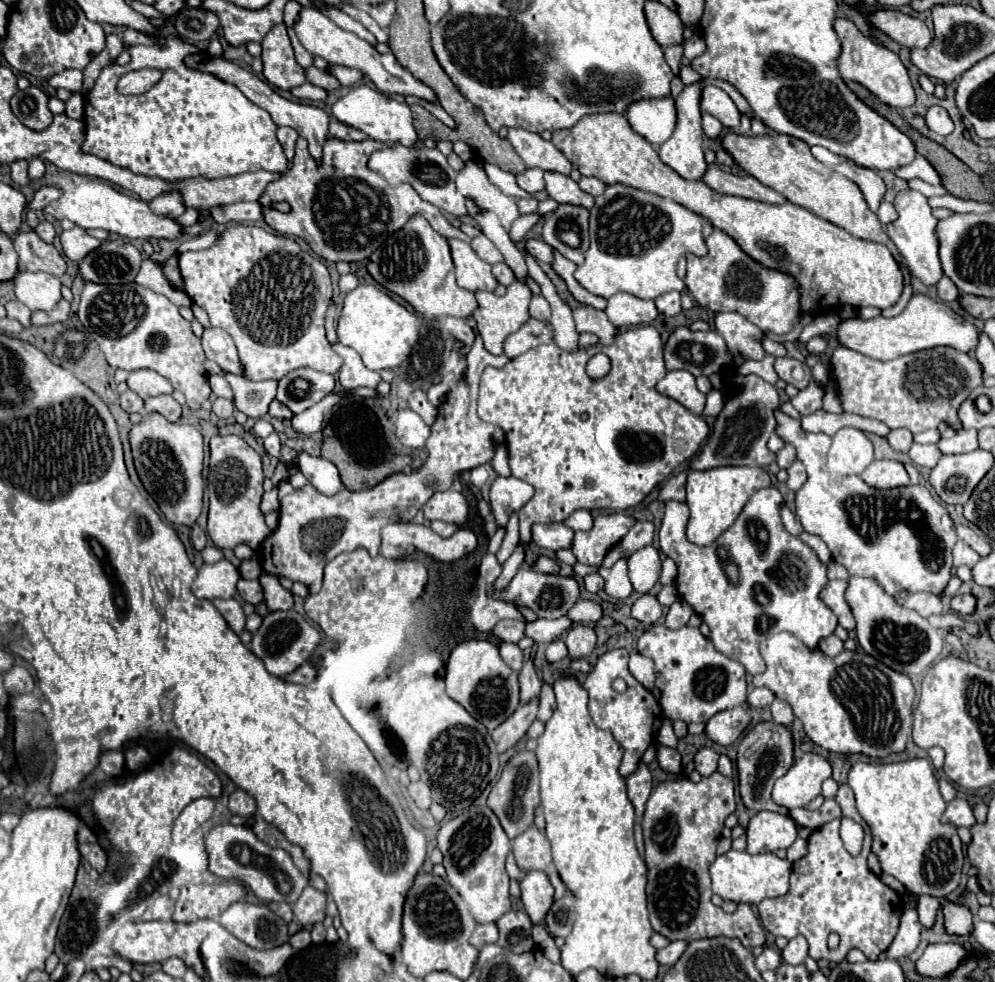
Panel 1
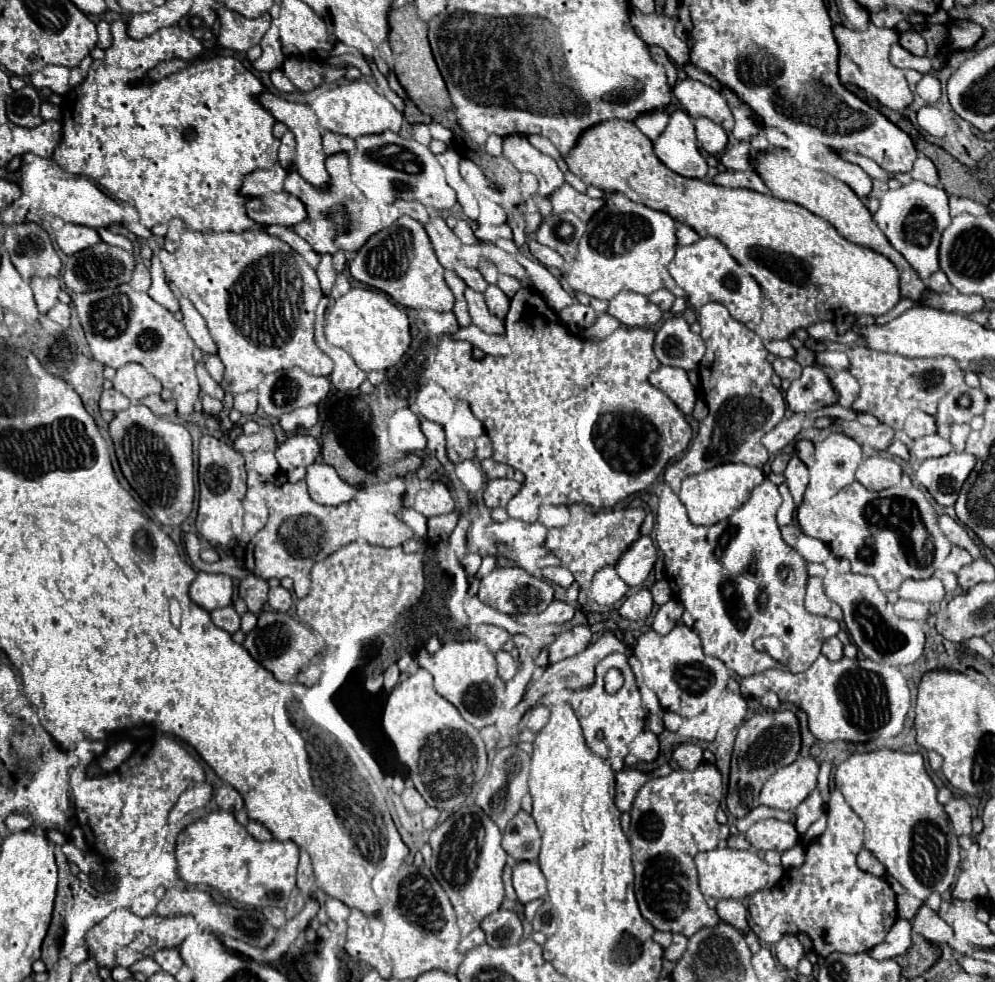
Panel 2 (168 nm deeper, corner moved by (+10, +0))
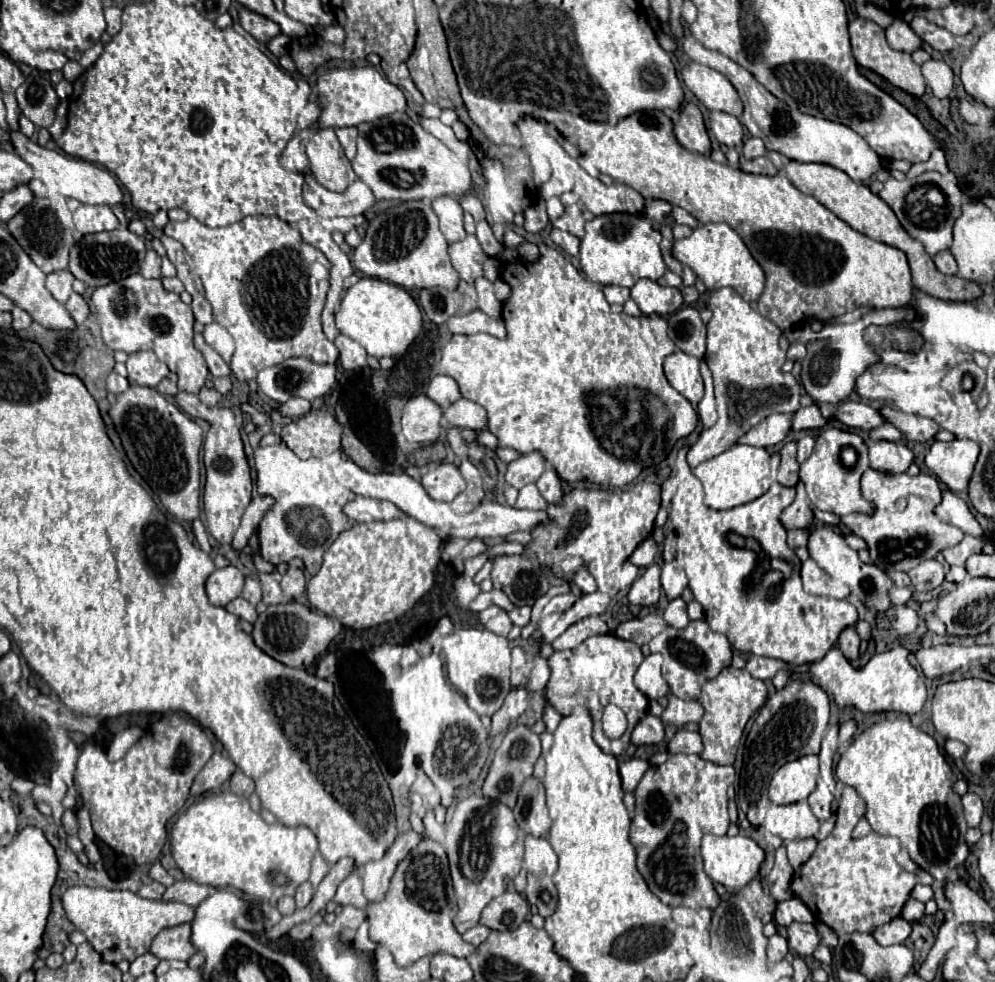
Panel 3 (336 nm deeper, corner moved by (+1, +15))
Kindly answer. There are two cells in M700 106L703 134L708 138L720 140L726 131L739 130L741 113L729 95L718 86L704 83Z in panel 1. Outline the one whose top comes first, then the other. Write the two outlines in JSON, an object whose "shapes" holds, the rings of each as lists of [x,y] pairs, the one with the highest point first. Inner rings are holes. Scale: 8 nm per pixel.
{"shapes":[[[[704,83],[700,101],[701,110],[718,119],[726,131],[738,131],[741,113],[724,90],[714,84]]],[[[703,111],[701,112],[701,125],[703,127],[703,134],[713,140],[720,140],[726,132],[725,127],[723,127],[716,117]]]]}

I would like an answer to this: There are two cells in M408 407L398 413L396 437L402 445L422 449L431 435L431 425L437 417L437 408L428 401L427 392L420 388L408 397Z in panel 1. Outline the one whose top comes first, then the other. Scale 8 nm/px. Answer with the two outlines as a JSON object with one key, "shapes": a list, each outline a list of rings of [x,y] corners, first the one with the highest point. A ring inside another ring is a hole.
{"shapes":[[[[416,388],[415,391],[408,397],[408,407],[415,411],[416,414],[422,417],[426,425],[431,426],[437,417],[437,408],[428,401],[427,392],[420,388]]],[[[403,409],[396,419],[396,437],[402,445],[422,449],[431,435],[431,426],[424,423],[422,417],[412,409]]]]}

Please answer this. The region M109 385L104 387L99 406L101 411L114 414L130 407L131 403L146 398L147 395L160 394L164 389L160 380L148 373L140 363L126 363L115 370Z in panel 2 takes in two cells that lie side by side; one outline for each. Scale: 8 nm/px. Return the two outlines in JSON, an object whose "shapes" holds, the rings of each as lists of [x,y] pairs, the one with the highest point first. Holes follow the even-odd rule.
{"shapes":[[[[126,363],[115,370],[114,378],[109,385],[125,395],[131,403],[139,402],[147,395],[160,394],[164,389],[160,380],[148,373],[140,363]]],[[[104,387],[102,396],[100,398],[99,406],[101,411],[110,411],[114,414],[118,411],[130,407],[131,401],[125,397],[120,391],[114,390],[113,387]]]]}

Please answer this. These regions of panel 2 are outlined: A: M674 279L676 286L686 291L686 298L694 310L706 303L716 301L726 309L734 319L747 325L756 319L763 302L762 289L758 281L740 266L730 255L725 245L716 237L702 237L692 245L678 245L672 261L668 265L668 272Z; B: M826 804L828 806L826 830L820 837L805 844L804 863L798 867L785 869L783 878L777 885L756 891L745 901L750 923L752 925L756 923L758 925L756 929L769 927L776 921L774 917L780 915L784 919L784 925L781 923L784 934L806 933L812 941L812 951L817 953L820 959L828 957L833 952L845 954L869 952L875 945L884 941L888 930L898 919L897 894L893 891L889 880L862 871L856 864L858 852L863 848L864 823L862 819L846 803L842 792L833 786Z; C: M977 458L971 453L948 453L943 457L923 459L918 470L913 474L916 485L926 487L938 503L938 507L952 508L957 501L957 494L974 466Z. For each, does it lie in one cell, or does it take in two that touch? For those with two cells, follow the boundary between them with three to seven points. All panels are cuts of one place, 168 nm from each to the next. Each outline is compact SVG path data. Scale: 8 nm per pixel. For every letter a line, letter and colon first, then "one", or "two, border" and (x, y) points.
A: one
B: one
C: one

